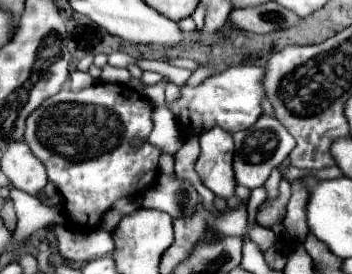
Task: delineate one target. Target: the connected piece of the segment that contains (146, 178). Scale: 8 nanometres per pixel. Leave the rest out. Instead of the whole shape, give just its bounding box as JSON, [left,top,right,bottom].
[25,83,161,229]

